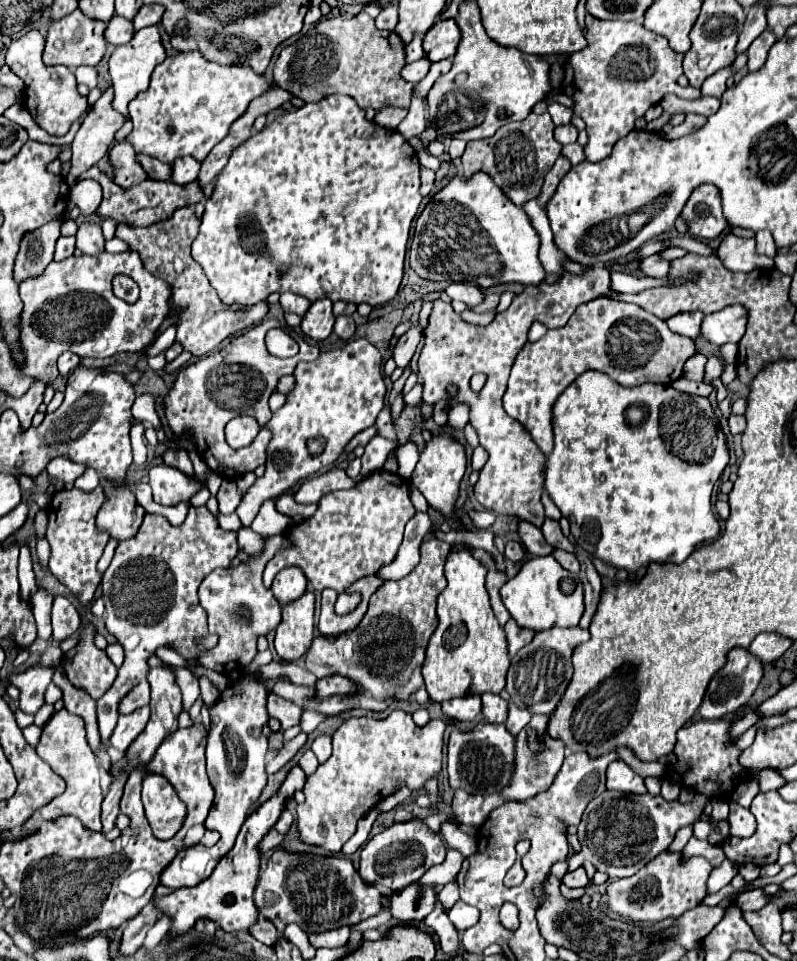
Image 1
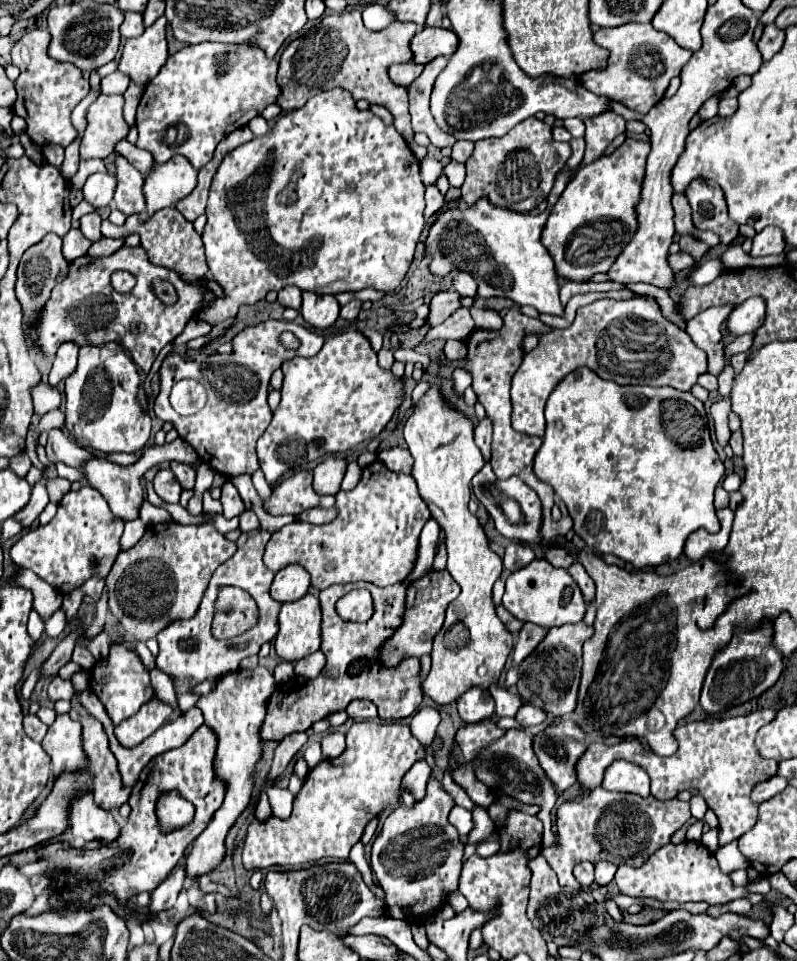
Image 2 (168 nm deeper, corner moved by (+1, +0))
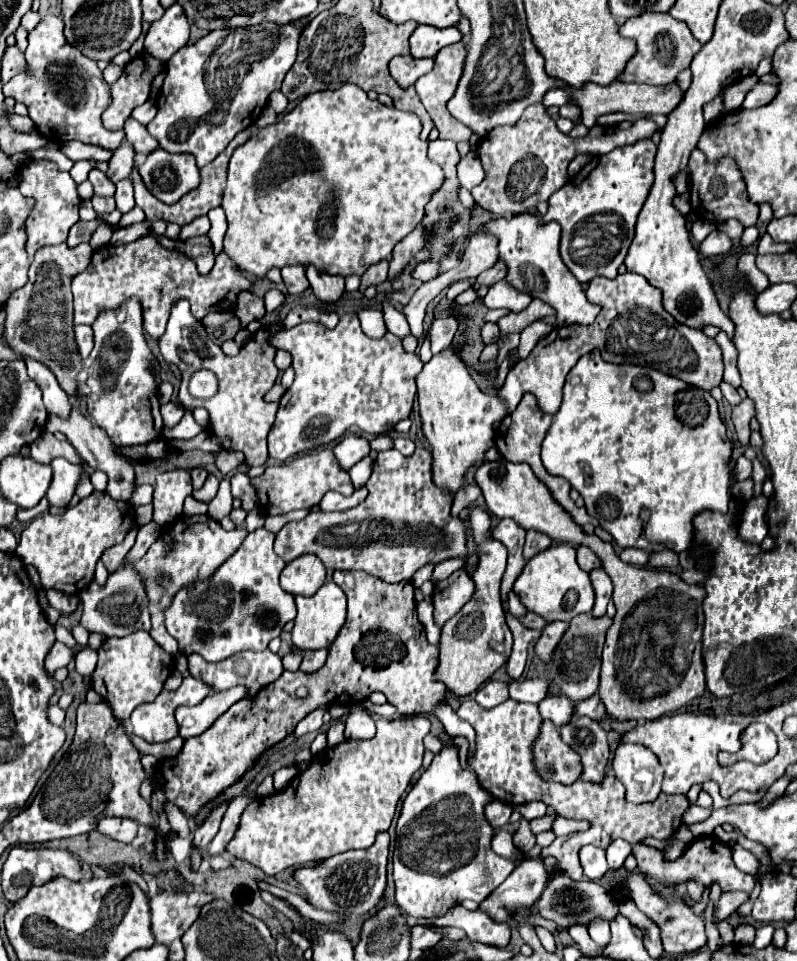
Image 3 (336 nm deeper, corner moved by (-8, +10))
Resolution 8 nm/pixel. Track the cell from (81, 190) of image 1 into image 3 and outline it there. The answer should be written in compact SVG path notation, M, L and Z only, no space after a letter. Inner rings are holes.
M124 142L120 148L114 150L110 162L108 162L108 170L106 170L106 176L116 184L120 180L126 180L130 178L130 172L134 168L134 148Z

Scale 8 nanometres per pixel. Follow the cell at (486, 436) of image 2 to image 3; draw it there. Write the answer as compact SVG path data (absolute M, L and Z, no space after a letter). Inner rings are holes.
M626 272L618 278L596 278L590 282L586 296L592 304L600 306L600 314L588 326L568 324L554 328L544 340L536 344L528 358L520 360L506 376L504 386L498 390L500 400L506 402L508 412L512 412L524 392L532 392L538 400L538 408L546 414L556 414L562 402L562 386L570 368L580 356L600 350L602 358L612 364L638 364L646 368L656 368L664 374L676 376L692 386L710 390L722 380L722 352L720 346L708 338L702 330L688 328L676 322L670 312L664 312L662 296L658 288L652 288L648 280L640 274ZM630 334L640 342L640 350L628 344Z

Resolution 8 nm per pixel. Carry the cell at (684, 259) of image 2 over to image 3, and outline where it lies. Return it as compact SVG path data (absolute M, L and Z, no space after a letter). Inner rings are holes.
M710 232L700 244L698 244L698 252L702 256L716 256L716 254L726 254L732 248L732 240L724 234L724 232Z

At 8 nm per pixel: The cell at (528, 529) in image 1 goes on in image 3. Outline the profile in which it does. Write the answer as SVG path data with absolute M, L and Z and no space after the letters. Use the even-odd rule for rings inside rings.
M580 546L576 548L576 554L578 554L578 566L586 572L590 572L592 568L598 568L600 566L600 560L590 552L590 548L586 546Z

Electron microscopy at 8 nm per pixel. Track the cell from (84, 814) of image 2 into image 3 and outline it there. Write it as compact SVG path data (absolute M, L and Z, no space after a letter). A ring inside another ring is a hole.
M102 818L96 826L96 830L112 840L118 840L118 842L124 842L124 844L130 844L134 838L136 838L136 830L138 830L138 824L134 820L128 820L128 818Z

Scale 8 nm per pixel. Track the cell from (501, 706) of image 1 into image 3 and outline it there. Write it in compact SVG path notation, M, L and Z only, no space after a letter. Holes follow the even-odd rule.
M536 678L536 680L510 680L508 690L510 690L510 698L516 700L516 702L538 704L540 700L546 698L548 682L544 678Z

